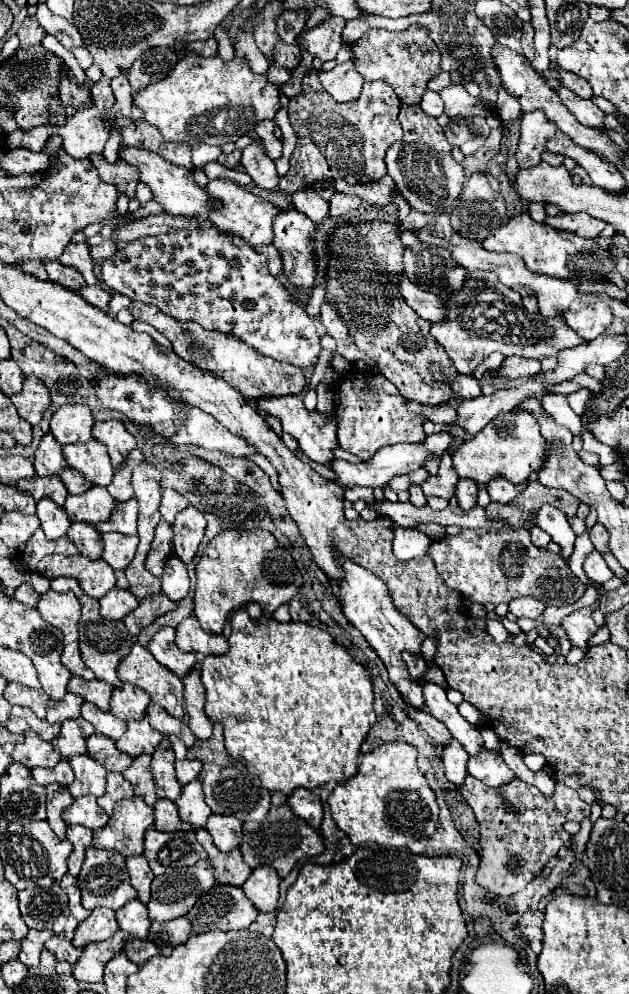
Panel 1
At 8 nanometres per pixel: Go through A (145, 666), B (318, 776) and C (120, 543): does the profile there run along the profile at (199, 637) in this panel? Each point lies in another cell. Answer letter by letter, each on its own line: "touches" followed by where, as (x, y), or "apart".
A: apart
B: touches (218, 654)
C: apart

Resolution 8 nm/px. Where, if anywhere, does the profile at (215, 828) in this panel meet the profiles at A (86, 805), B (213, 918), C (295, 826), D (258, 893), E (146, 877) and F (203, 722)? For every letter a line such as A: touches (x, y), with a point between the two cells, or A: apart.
A: apart
B: apart
C: touches (241, 837)
D: apart
E: apart
F: apart

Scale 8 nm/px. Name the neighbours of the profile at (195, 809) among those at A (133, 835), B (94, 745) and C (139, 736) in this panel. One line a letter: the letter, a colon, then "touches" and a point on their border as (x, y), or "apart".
A: apart
B: apart
C: apart

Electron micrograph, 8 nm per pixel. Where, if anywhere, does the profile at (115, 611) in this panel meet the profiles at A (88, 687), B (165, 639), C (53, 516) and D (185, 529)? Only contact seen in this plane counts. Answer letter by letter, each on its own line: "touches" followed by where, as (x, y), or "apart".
A: apart
B: apart
C: apart
D: apart

